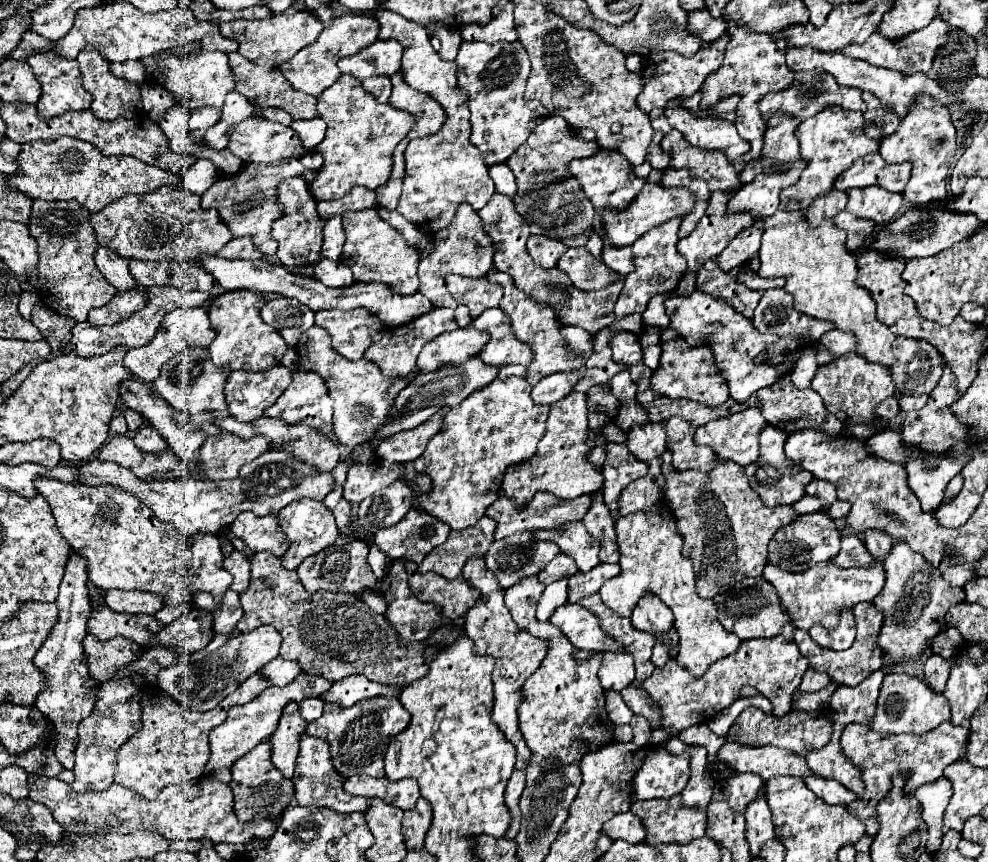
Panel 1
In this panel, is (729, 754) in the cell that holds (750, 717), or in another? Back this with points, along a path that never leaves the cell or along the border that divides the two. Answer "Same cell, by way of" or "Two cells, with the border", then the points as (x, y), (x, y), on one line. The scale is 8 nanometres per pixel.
Two cells, with the border (727, 742), (750, 745), (753, 748), (787, 749), (800, 757), (806, 758)

